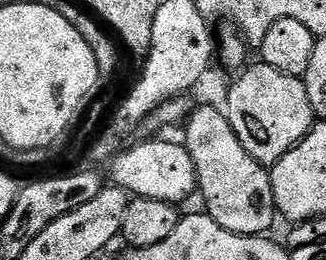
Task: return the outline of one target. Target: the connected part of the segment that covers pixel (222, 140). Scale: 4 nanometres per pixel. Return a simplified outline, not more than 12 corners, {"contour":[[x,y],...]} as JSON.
{"contour":[[195,106],[184,145],[205,214],[237,235],[276,220],[270,172],[221,106]]}

